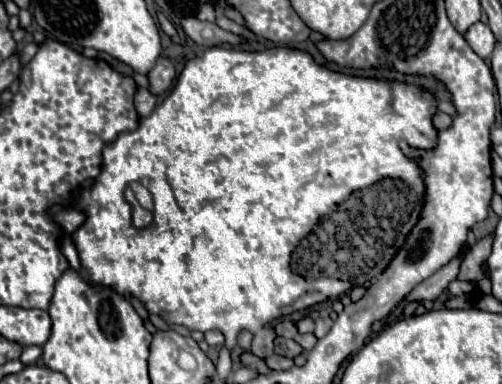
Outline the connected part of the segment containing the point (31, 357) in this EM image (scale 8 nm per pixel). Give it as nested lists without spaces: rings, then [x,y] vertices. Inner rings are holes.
[[[27,346],[23,348],[19,359],[25,365],[33,364],[41,357],[42,353],[43,349],[41,346]]]

